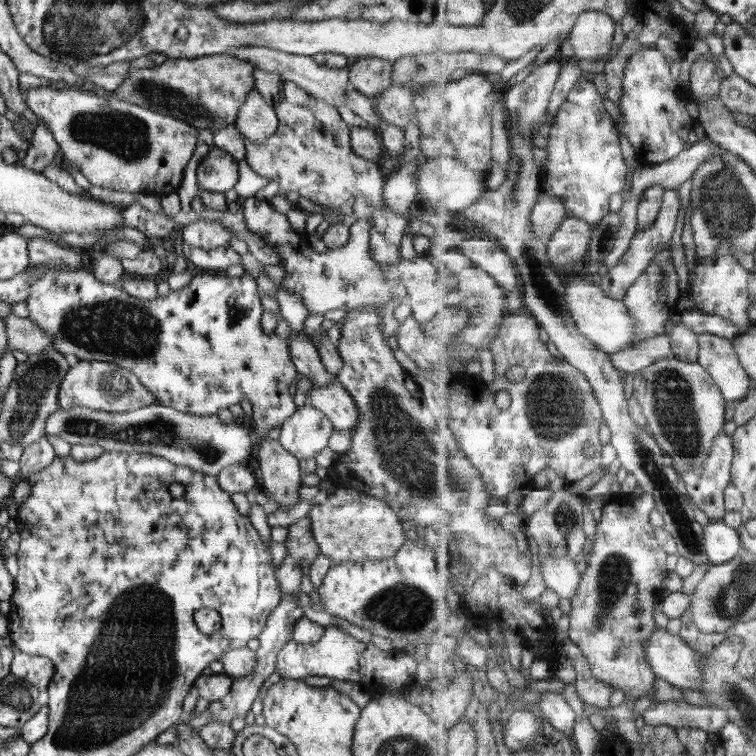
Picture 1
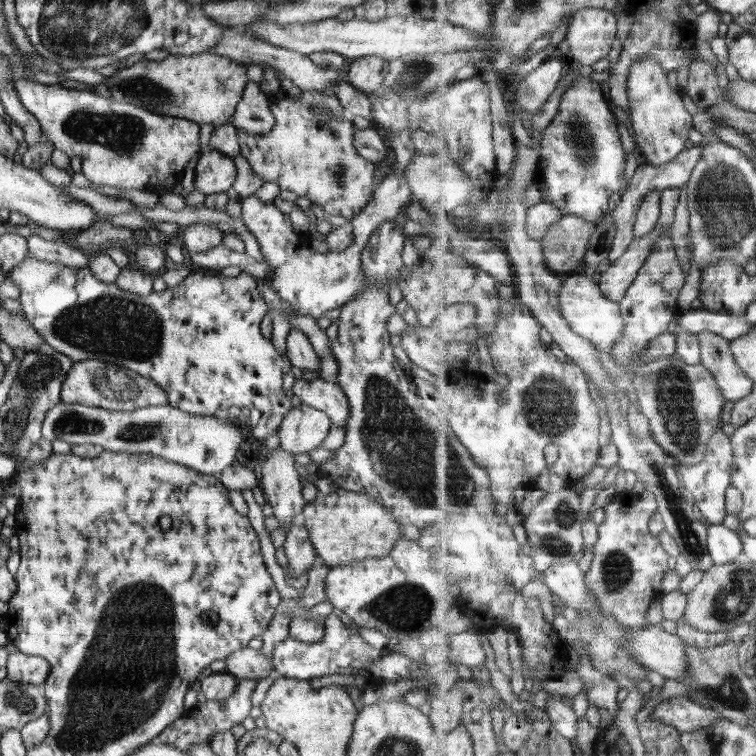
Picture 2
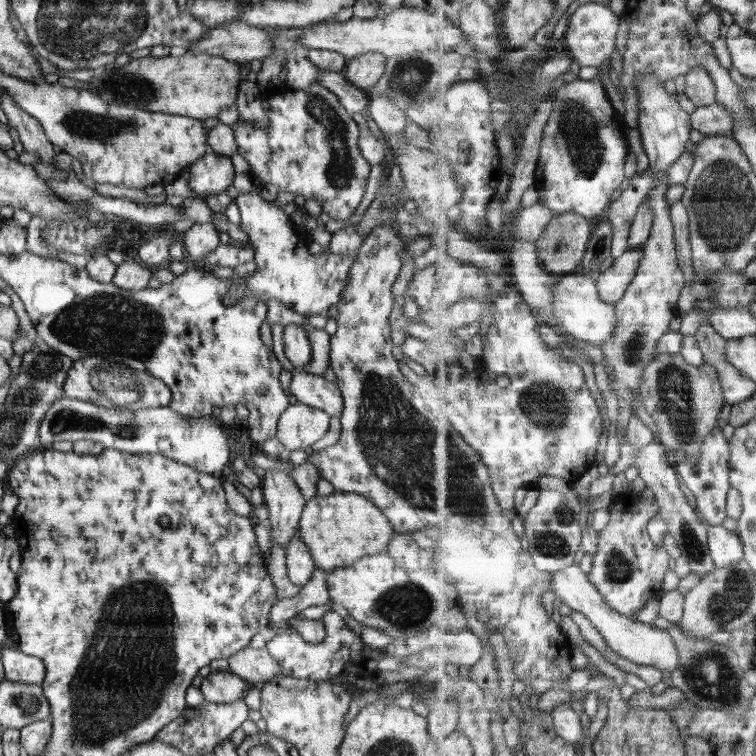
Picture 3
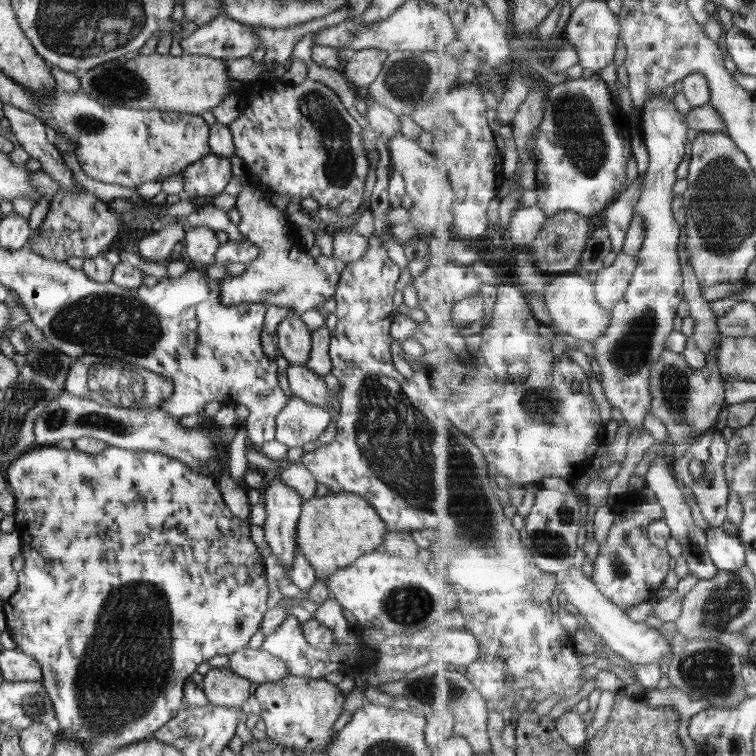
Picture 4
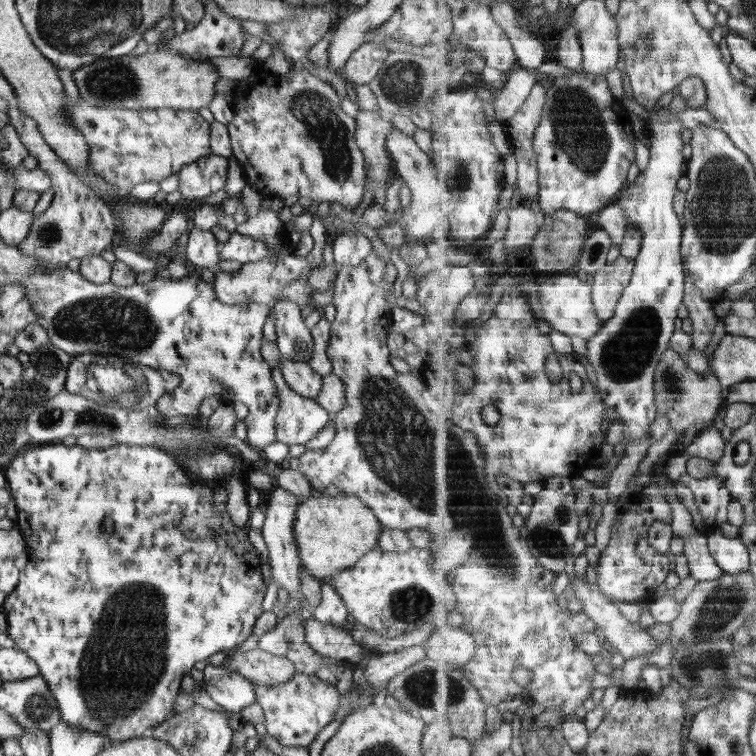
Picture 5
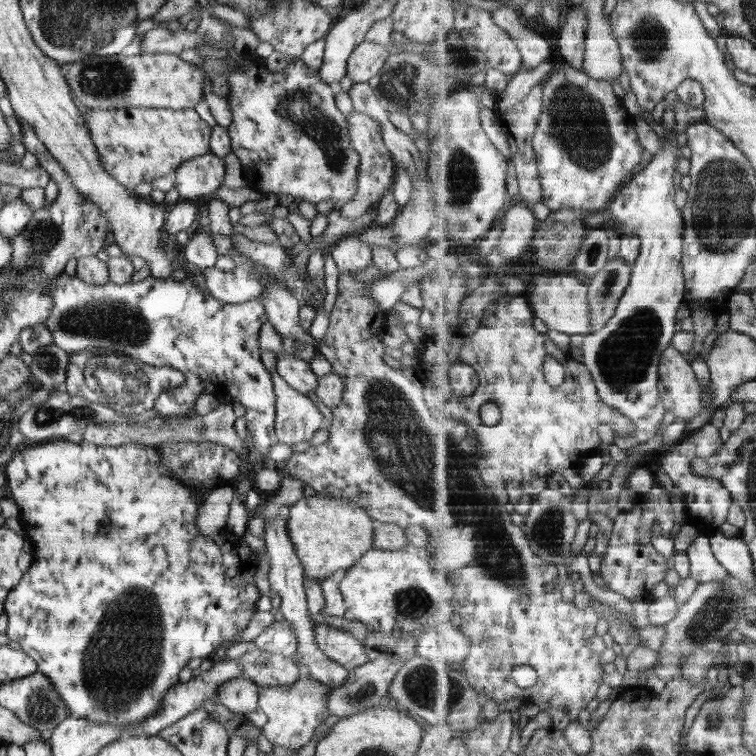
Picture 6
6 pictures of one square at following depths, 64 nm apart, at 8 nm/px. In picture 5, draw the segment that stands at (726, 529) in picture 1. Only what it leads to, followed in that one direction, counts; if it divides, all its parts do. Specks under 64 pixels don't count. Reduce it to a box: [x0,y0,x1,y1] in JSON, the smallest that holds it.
[709,528,752,574]

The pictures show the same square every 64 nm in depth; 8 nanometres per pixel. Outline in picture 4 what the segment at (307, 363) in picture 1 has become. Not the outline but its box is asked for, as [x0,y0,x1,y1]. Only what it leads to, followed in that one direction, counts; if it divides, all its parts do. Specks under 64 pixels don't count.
[275,308,312,364]

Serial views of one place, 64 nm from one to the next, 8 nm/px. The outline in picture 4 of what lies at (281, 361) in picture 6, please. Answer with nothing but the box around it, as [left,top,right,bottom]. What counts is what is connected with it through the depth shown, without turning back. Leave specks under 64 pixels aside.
[286,364,336,409]

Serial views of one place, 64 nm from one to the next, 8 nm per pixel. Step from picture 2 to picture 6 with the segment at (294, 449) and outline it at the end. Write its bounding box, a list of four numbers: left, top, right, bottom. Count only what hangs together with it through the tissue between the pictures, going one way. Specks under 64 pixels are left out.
[271,373,326,445]

